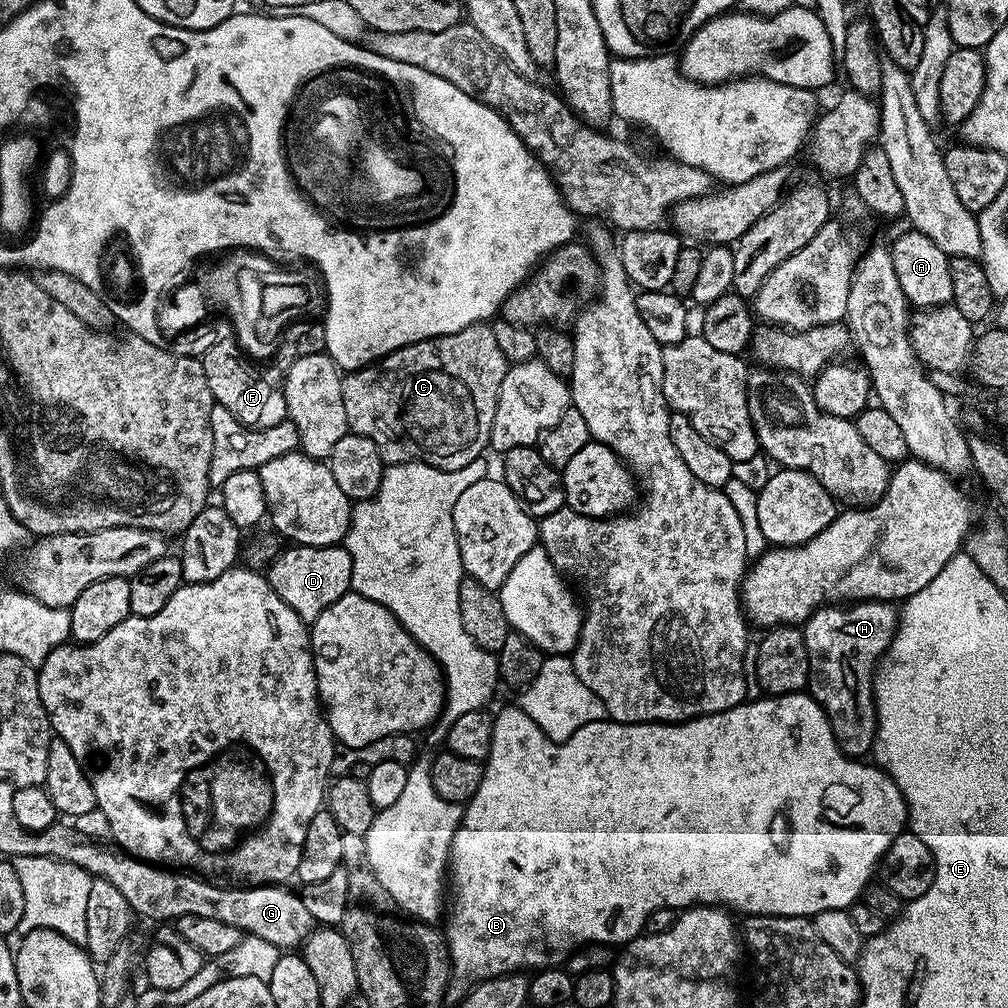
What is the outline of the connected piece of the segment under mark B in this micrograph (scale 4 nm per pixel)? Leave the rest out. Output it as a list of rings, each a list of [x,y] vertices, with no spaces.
[[[807,691],[791,692],[785,696],[764,696],[760,700],[749,699],[743,704],[734,706],[725,712],[715,712],[709,716],[696,716],[693,720],[682,720],[674,724],[619,724],[617,720],[605,718],[598,722],[590,722],[582,726],[582,730],[574,730],[570,738],[553,742],[544,736],[536,723],[532,721],[519,708],[504,708],[492,720],[492,741],[488,746],[488,759],[483,761],[484,773],[474,790],[474,794],[463,805],[460,817],[460,827],[457,828],[452,845],[448,851],[448,867],[446,869],[446,880],[450,885],[450,896],[452,892],[452,905],[448,908],[448,925],[442,928],[442,936],[446,941],[446,956],[450,961],[450,968],[464,980],[479,982],[489,980],[495,976],[510,976],[513,974],[524,974],[531,970],[543,970],[553,966],[560,966],[567,961],[568,957],[577,948],[583,948],[585,944],[606,944],[609,946],[623,946],[635,940],[637,936],[644,932],[644,923],[654,910],[663,908],[675,908],[683,910],[697,906],[711,906],[731,910],[739,914],[744,912],[745,917],[749,916],[807,916],[809,918],[822,914],[826,910],[848,910],[852,905],[861,899],[860,896],[868,888],[872,876],[877,875],[878,869],[883,861],[884,855],[890,850],[894,838],[898,838],[900,833],[905,831],[908,822],[908,804],[904,800],[904,795],[898,790],[898,786],[890,779],[887,772],[875,763],[866,763],[863,759],[845,756],[836,744],[832,736],[831,724],[823,707]]]

